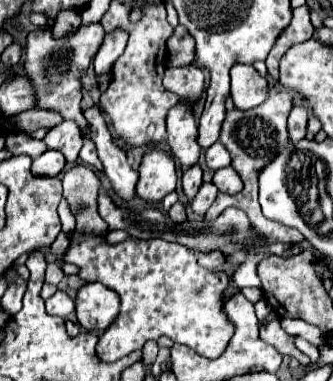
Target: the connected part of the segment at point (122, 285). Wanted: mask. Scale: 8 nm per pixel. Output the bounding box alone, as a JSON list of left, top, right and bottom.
[65,233,234,361]

